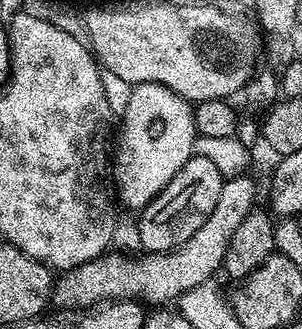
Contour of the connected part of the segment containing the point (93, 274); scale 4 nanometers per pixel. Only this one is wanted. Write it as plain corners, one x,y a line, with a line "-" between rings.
249,175
222,180
215,211
211,211
207,223
203,223
203,227
199,227
199,231
195,231
185,245
171,253
142,252
141,257
106,251
93,261
62,272
53,286
52,304
74,305
77,308
74,310
81,311
86,307
122,299
136,299
142,303
150,301
153,307
168,306
168,301
176,302
187,291
191,291
191,287
210,284
213,276
222,272
227,247
231,247
231,235
235,235
239,223
243,223
250,209
254,208
256,201
253,200
256,197
257,185

